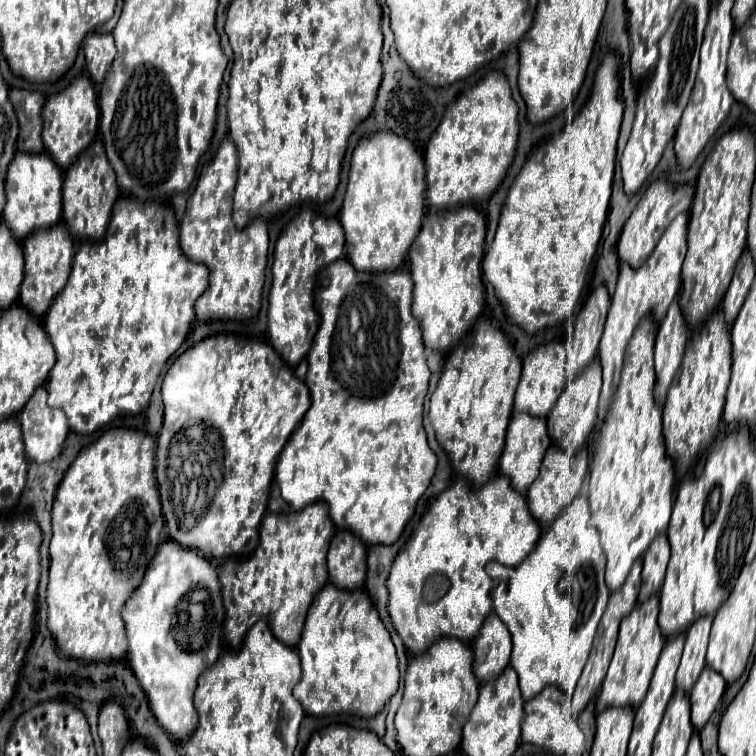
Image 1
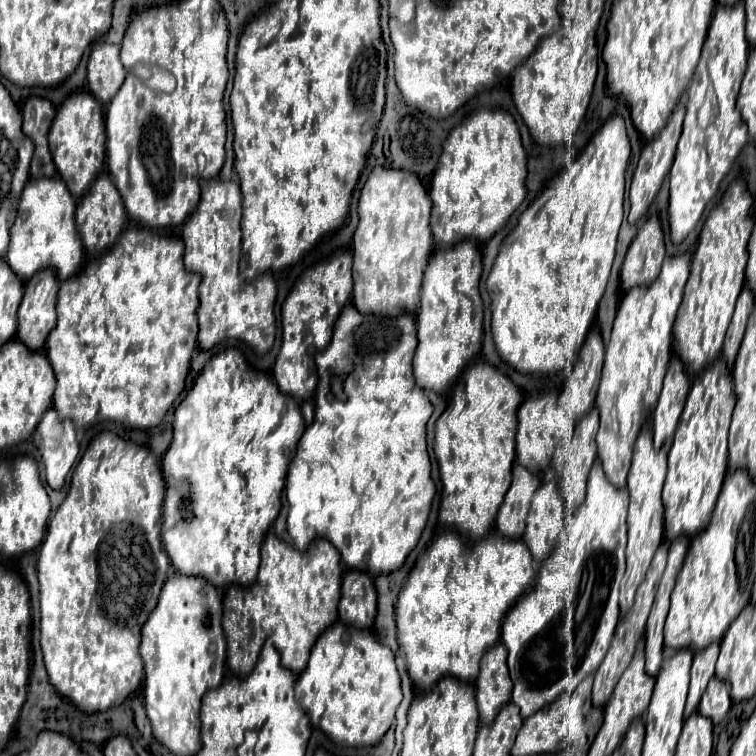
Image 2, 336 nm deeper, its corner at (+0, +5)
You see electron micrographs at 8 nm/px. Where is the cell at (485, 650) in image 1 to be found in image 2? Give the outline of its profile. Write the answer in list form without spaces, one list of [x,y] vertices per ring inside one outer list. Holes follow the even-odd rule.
[[[502,643],[490,647],[480,665],[480,673],[476,677],[476,703],[480,711],[480,721],[490,723],[498,709],[510,701],[512,681],[506,667],[506,649]]]

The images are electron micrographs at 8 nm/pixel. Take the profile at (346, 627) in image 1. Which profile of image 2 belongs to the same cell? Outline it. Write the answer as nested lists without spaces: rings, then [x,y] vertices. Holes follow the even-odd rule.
[[[336,621],[314,643],[306,669],[296,679],[296,701],[310,715],[314,727],[322,729],[334,743],[350,747],[376,745],[394,723],[394,713],[402,701],[400,675],[396,671],[394,653],[390,647],[380,645],[370,629],[350,631],[348,625]]]

